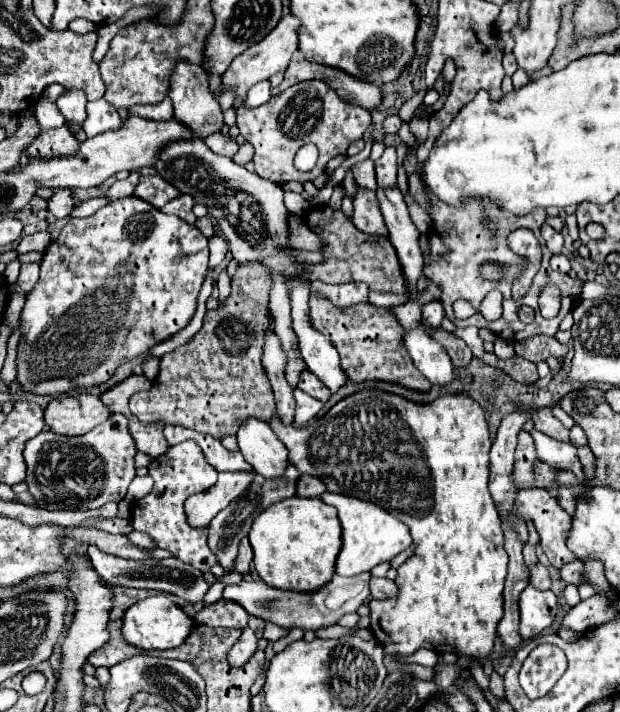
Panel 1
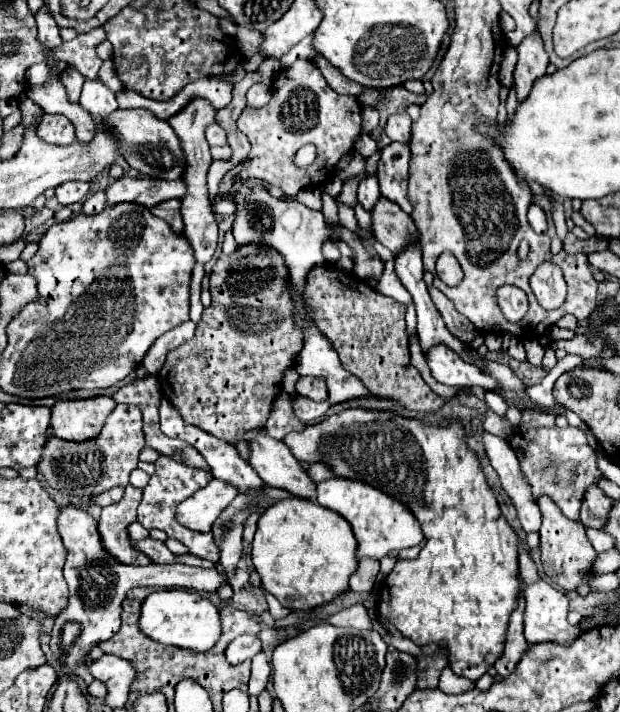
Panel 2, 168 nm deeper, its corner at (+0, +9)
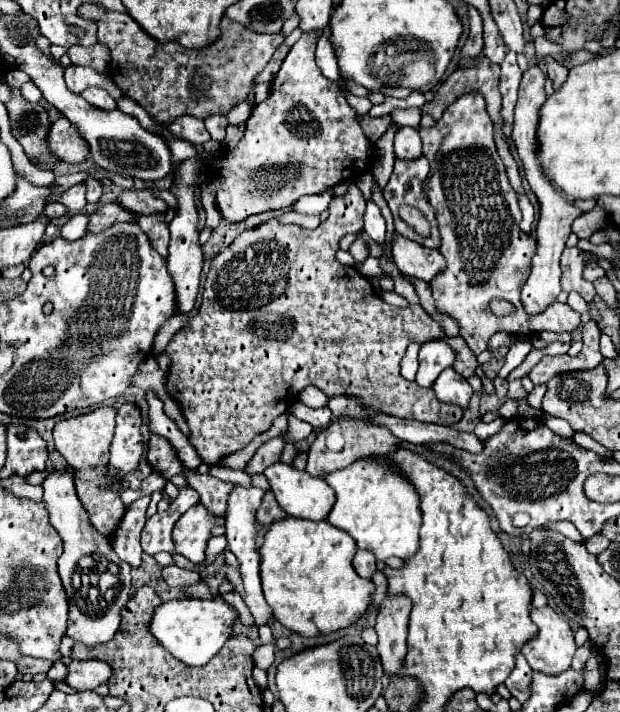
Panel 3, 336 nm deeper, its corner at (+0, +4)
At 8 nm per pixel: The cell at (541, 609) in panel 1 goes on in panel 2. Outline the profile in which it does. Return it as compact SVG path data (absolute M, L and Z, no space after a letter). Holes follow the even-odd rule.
M537 580L525 588L525 638L535 642L573 642L579 636L579 626L567 622L569 598L545 580Z

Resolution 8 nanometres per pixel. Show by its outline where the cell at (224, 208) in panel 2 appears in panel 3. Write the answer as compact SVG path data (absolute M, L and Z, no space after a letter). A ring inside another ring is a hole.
M325 191L321 195L301 197L301 201L293 205L293 209L299 211L299 213L307 213L307 215L319 215L319 213L323 213L329 207L331 199L333 199L333 193L331 191Z

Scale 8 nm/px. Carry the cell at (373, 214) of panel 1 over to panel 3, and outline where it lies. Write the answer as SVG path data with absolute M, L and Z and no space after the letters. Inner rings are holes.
M401 235L393 241L393 259L401 273L425 283L431 283L445 269L445 259L439 251L429 251Z

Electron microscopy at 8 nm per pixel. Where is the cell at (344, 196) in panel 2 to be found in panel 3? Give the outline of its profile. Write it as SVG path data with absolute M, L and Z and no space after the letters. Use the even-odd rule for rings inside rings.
M349 183L349 191L343 197L333 197L329 213L329 219L315 231L271 219L253 231L241 233L229 247L213 257L197 315L181 327L167 345L167 353L171 355L167 387L171 397L181 405L191 429L189 441L205 463L219 463L223 457L247 447L255 435L267 431L273 419L297 401L297 395L307 385L319 387L325 395L357 397L371 411L401 419L453 425L463 417L459 407L437 403L431 389L405 381L399 375L399 361L411 341L423 345L427 339L457 339L457 353L461 353L461 359L467 357L467 365L463 367L471 367L471 373L475 373L477 367L475 355L461 337L447 337L443 327L425 309L419 305L405 309L387 305L355 267L345 267L335 259L339 241L347 233L363 229L365 199L355 183ZM285 261L289 265L287 283ZM253 303L265 305L251 309ZM287 325L291 331L285 331Z

